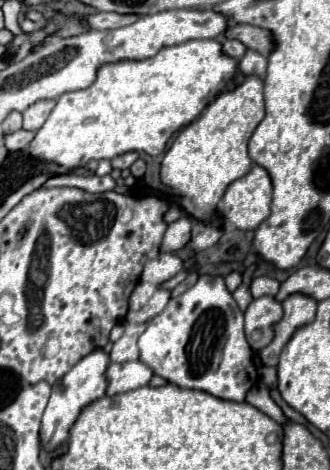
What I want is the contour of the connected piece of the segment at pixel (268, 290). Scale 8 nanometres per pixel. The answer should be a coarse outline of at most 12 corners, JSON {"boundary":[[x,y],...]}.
{"boundary":[[252,278],[250,294],[276,296],[280,282],[270,278]]}

